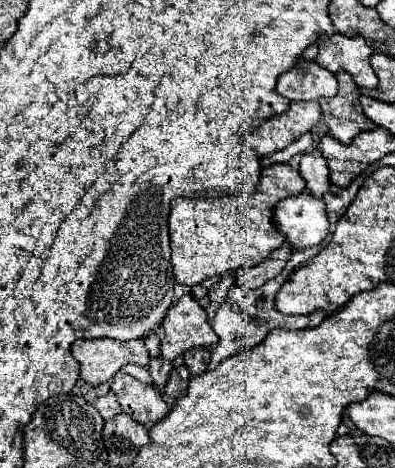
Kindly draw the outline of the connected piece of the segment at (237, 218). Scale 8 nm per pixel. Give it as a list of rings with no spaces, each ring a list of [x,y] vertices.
[[[272,164],[262,170],[260,182],[256,184],[254,194],[246,196],[222,196],[222,198],[176,198],[170,208],[168,228],[170,228],[170,248],[172,258],[170,264],[174,268],[176,282],[182,286],[196,286],[206,278],[226,274],[238,268],[252,268],[266,260],[272,250],[280,248],[284,242],[284,234],[274,226],[274,206],[286,198],[304,190],[304,178],[288,164]]]

